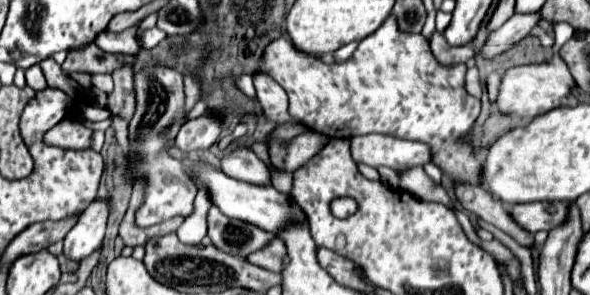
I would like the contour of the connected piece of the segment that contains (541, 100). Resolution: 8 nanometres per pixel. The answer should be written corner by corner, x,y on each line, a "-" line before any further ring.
554,23
554,57
548,63
540,65
522,65
522,67
510,67
500,83
500,91
496,97
498,111
502,115
518,115
518,117
530,117
534,119
536,115
544,115
550,109
556,109
560,105
560,99
568,95
574,87
574,79
566,67
566,63
560,59
558,49
562,43
566,43
572,37
574,29
568,23

